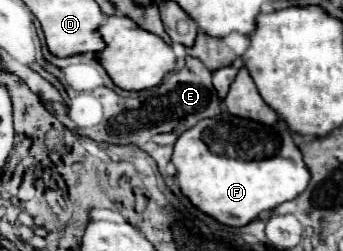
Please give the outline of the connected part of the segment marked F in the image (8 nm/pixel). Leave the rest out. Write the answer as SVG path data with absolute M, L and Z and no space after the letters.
M228 112L214 118L200 120L190 130L182 132L174 144L172 164L176 168L176 182L182 194L206 216L226 226L246 226L258 214L276 208L286 200L294 200L308 186L310 172L304 166L302 154L292 140L292 132L284 122L276 126L264 126L252 120L236 118Z

